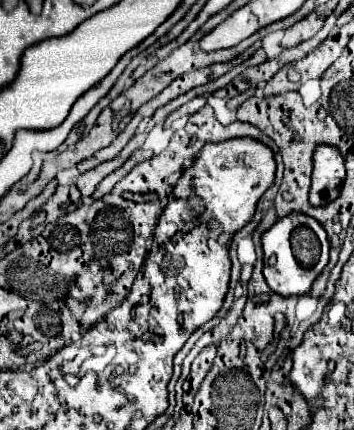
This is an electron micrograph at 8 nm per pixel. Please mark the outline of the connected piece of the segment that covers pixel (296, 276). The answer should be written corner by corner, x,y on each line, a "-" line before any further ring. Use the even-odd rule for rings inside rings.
289,213
287,217
277,219
277,221
271,225
271,229
263,231
261,243
263,243
263,253
265,253
265,269
263,269
265,281
267,281
269,287
271,287
275,293
279,293
279,295
303,295
303,293
307,293
307,291
311,289
313,279
321,273
321,269
323,269
323,267
327,265
327,261
329,261
329,241
327,241
327,233
325,233
325,229
321,227
319,221
315,221
313,217
307,217
305,213
-
295,227
309,227
309,229
317,235
317,239
319,239
319,243
321,243
319,259
317,259
317,263
311,265
311,267
301,265
301,263
297,261
297,257
293,255
293,251
291,251
291,231
293,231

